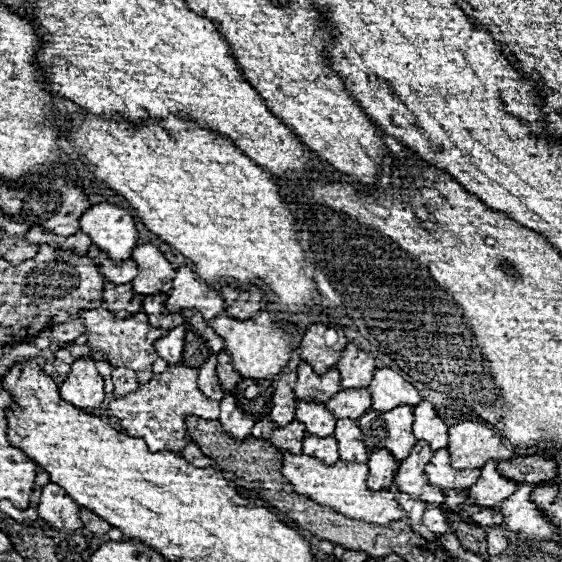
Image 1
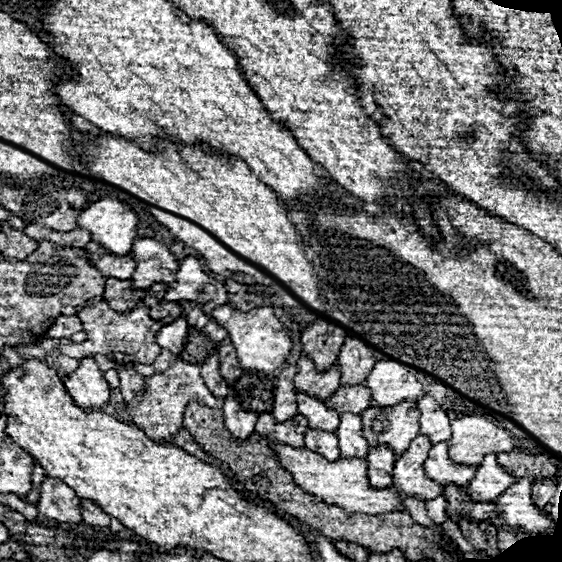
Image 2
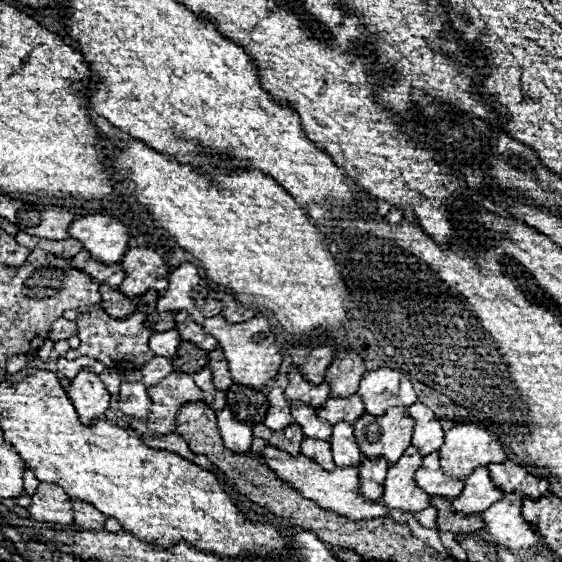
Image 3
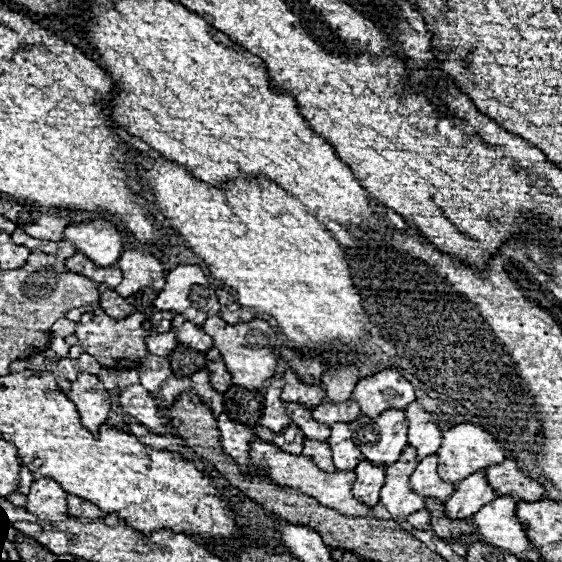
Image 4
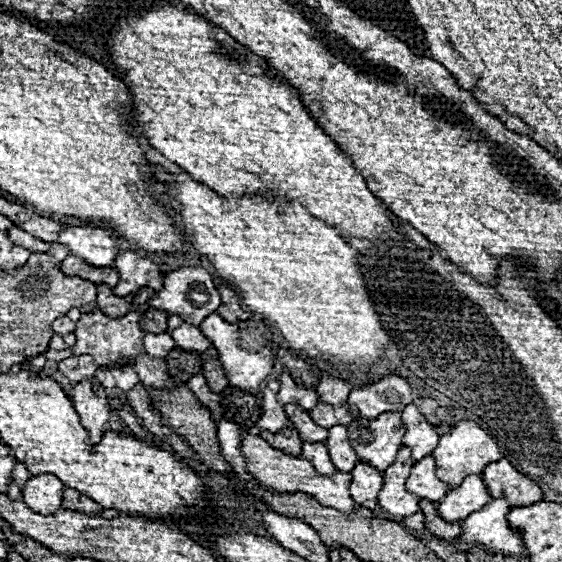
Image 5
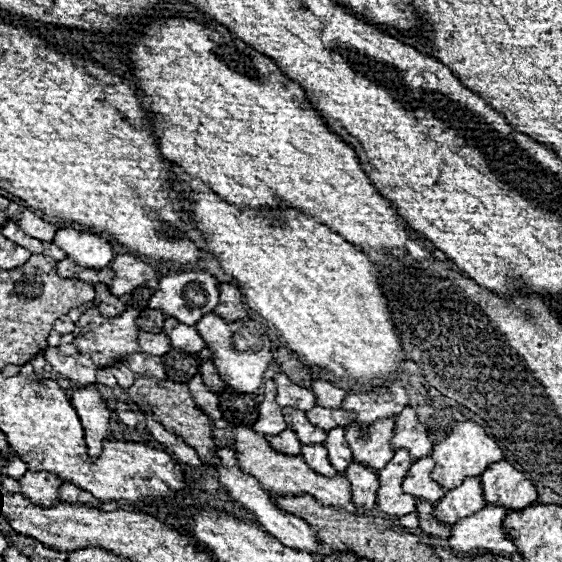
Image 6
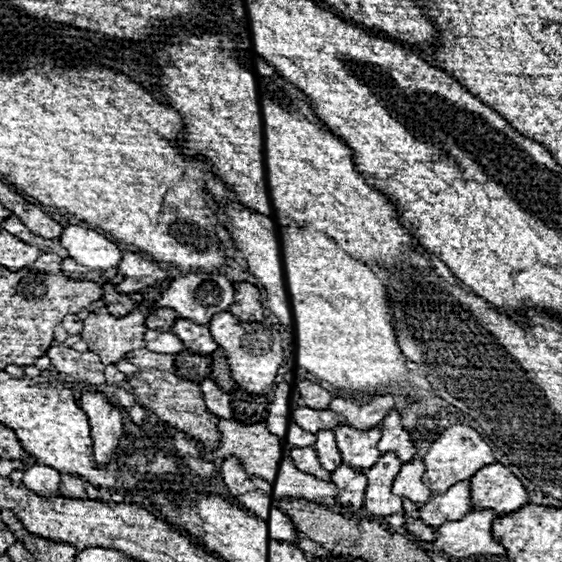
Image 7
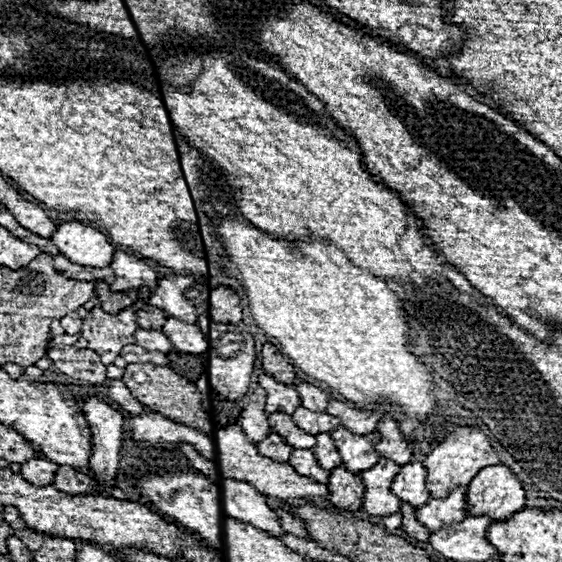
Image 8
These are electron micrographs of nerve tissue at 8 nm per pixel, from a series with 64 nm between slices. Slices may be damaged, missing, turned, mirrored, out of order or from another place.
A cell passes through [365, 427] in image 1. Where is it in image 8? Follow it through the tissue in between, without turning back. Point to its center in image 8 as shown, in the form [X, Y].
[359, 453]

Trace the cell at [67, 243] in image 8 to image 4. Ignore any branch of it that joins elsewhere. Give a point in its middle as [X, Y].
[99, 239]

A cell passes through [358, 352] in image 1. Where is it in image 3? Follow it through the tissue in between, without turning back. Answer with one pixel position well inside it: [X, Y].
[347, 371]

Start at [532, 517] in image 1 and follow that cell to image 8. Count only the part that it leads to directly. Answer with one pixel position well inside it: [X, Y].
[467, 543]

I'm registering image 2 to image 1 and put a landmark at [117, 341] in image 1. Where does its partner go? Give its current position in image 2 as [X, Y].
[121, 335]

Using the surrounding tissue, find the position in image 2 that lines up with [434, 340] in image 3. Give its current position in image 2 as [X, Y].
[431, 346]

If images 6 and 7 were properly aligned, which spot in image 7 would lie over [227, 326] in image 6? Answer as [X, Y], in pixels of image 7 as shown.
[243, 325]

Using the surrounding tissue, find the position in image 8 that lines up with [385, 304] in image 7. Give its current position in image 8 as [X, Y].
[386, 305]

